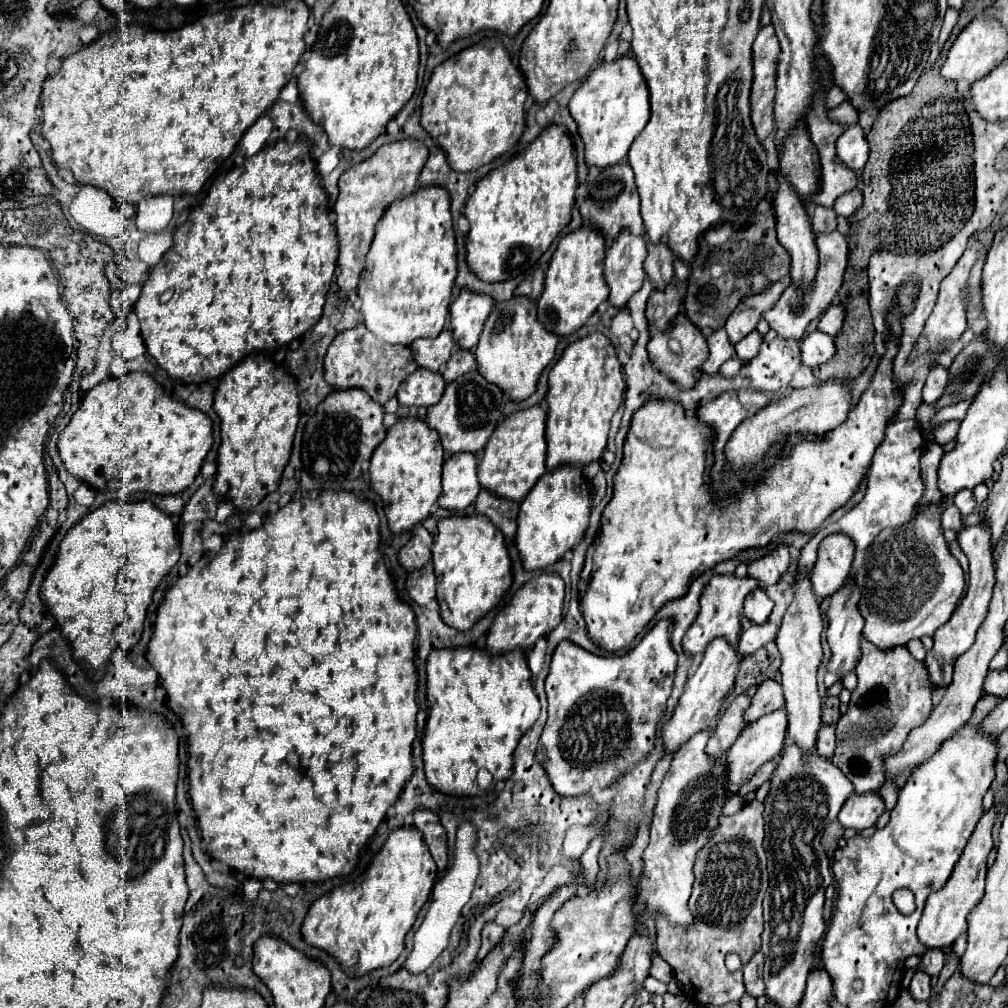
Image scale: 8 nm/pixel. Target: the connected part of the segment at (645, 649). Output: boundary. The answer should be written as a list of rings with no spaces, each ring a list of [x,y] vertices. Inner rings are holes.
[[[660,620],[642,638],[642,642],[624,656],[596,656],[570,640],[562,640],[550,662],[546,676],[548,722],[538,742],[536,758],[546,768],[554,790],[560,796],[588,794],[592,788],[610,786],[616,776],[640,762],[654,748],[656,726],[666,710],[666,700],[672,692],[678,656],[670,646],[670,620]]]

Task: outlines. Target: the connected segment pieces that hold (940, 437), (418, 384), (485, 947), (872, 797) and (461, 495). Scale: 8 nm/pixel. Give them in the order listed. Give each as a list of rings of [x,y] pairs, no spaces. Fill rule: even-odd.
[[[950,420],[950,422],[944,422],[944,424],[936,426],[934,428],[934,442],[946,444],[946,442],[954,440],[956,434],[958,434],[958,428],[960,428],[960,420]]]
[[[418,368],[414,374],[410,374],[402,384],[400,384],[400,392],[398,392],[398,402],[400,406],[434,406],[436,402],[440,402],[442,394],[444,394],[444,378],[438,372],[430,372],[424,368]]]
[[[494,920],[492,922],[486,922],[484,924],[484,930],[482,930],[482,946],[480,946],[480,952],[478,952],[478,960],[484,958],[488,954],[488,950],[492,950],[504,936],[504,928],[498,926]]]
[[[876,792],[850,794],[848,802],[844,802],[838,814],[838,822],[844,828],[864,830],[864,828],[874,826],[882,812],[884,812],[884,802]]]
[[[454,454],[444,462],[442,470],[442,494],[438,506],[446,510],[464,510],[468,508],[478,492],[478,458],[474,454]]]

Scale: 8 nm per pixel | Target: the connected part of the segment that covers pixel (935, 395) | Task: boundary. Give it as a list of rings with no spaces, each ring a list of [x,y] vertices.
[[[932,366],[930,374],[928,374],[928,380],[924,384],[924,392],[922,392],[924,402],[934,404],[942,396],[942,392],[946,388],[946,382],[948,382],[948,370],[942,368],[942,366]]]

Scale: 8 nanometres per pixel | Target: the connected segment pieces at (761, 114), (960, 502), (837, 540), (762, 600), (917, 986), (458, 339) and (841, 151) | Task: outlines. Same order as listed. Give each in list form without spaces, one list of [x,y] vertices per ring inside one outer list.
[[[764,26],[752,46],[754,78],[752,78],[752,126],[756,138],[764,142],[774,130],[774,96],[776,96],[776,60],[780,44],[774,26]]]
[[[960,490],[960,492],[954,496],[954,504],[958,506],[958,510],[960,510],[962,514],[972,514],[972,510],[976,508],[976,500],[974,500],[972,490]]]
[[[830,534],[818,546],[818,560],[812,568],[812,590],[824,598],[838,592],[850,576],[854,546],[846,534]]]
[[[756,588],[744,600],[744,616],[754,624],[764,624],[774,608],[774,602],[766,596],[762,588]]]
[[[916,972],[912,982],[910,982],[910,996],[914,1000],[928,1000],[930,994],[932,994],[932,988],[930,988],[930,976],[926,972]]]
[[[462,290],[450,306],[450,330],[454,342],[464,350],[474,350],[484,322],[494,306],[494,300],[486,294],[474,294]]]
[[[852,124],[842,132],[842,136],[836,142],[836,156],[846,168],[854,172],[860,172],[864,168],[868,160],[868,142],[860,124]]]

